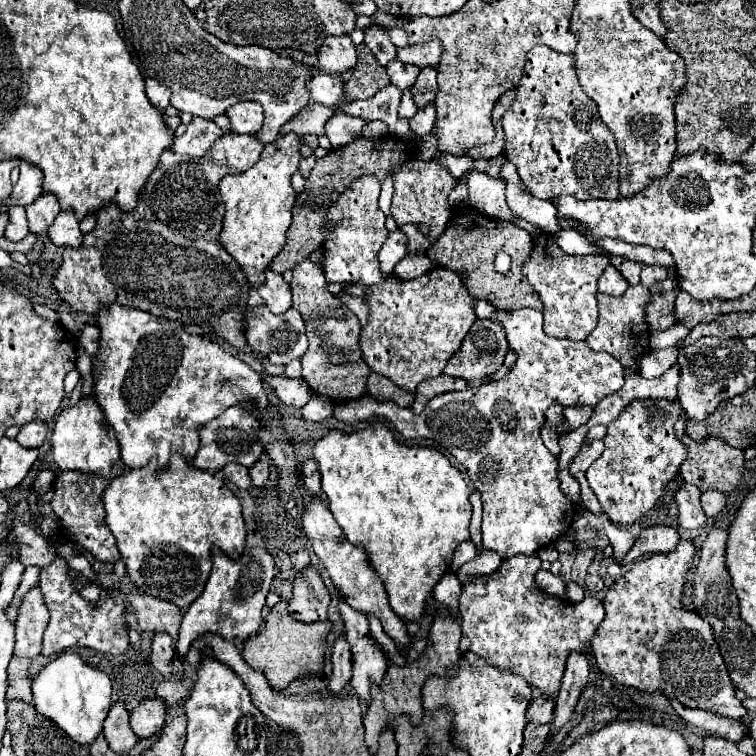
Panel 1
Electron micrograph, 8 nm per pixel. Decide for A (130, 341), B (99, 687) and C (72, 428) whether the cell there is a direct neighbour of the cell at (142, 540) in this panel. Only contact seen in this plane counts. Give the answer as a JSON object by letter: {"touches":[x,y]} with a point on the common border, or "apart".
{"A":{"touches":[156,461]},"B":"apart","C":{"touches":[117,476]}}

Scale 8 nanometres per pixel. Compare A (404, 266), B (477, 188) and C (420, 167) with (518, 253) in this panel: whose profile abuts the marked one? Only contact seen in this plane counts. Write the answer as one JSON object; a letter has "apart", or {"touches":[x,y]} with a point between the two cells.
{"A":{"touches":[430,259]},"B":{"touches":[502,219]},"C":{"touches":[446,225]}}

